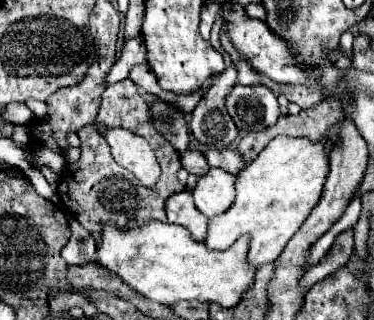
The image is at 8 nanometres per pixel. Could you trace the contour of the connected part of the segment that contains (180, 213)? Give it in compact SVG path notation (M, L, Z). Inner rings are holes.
M183 190L183 192L177 192L177 194L169 196L165 212L167 212L167 218L169 218L171 224L185 226L197 242L205 240L209 218L197 210L189 190Z

